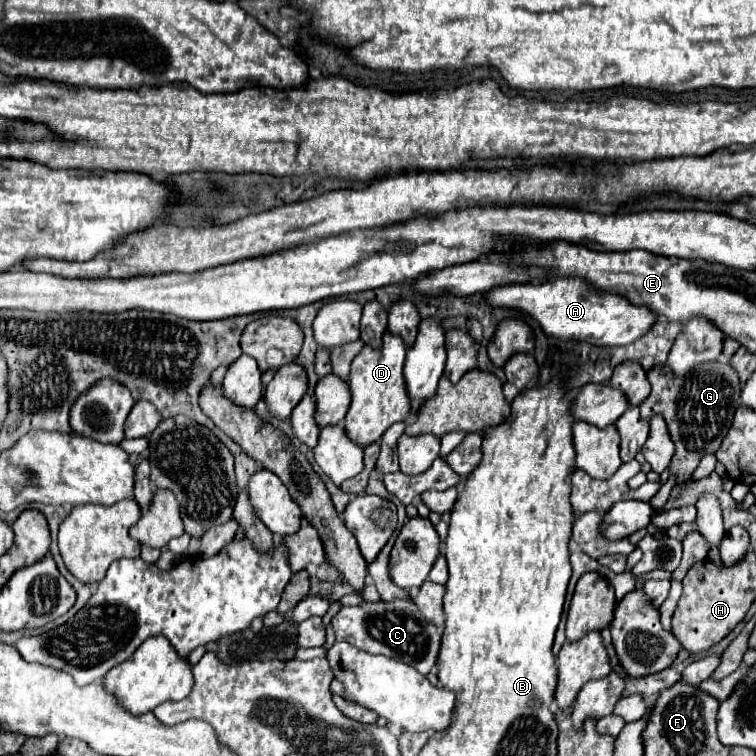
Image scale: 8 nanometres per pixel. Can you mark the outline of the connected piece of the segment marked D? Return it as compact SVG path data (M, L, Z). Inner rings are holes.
M387 332L383 334L383 350L365 346L359 352L359 356L353 360L351 376L349 376L353 402L345 416L345 430L347 430L347 436L363 448L377 442L391 424L403 422L411 416L411 400L407 394L405 380L403 380L405 352L407 350L405 350L403 340Z

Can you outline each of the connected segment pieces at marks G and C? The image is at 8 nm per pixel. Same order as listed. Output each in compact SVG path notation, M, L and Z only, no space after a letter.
M665 362L665 364L655 364L647 372L647 378L651 382L651 394L639 406L641 416L645 420L651 420L653 414L665 418L669 426L669 434L677 446L677 452L673 454L671 460L671 476L677 478L677 484L687 484L691 482L691 474L699 466L701 456L719 450L733 422L733 414L741 406L739 376L729 364L705 362L703 366L695 366L691 374L685 374L683 378L675 378L675 374L671 374L671 368Z
M391 600L391 602L365 602L365 606L343 606L339 614L331 620L335 628L335 636L341 642L349 642L351 646L365 650L369 654L383 654L389 658L399 658L415 666L421 674L429 674L437 664L441 634L437 626L431 626L413 600Z

